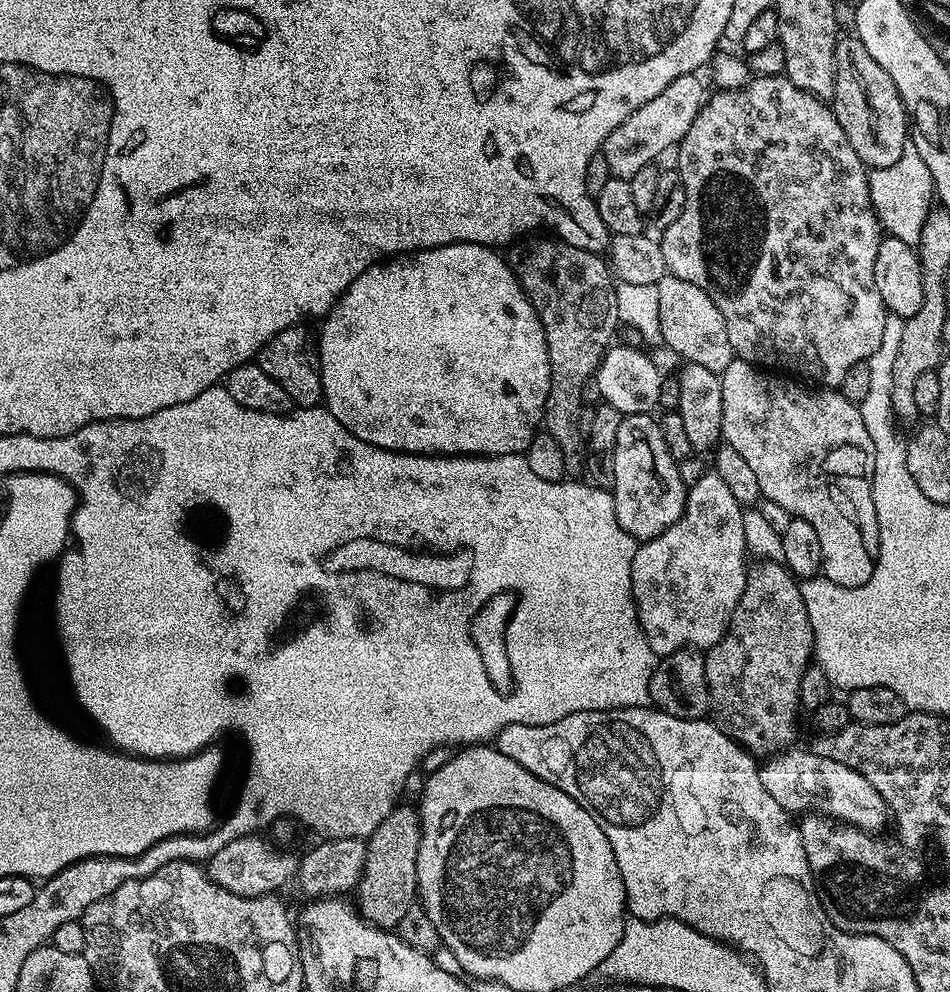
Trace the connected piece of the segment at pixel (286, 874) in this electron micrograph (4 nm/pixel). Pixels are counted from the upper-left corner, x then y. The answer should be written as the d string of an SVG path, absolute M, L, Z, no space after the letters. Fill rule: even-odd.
M253 834L243 836L218 850L214 858L206 862L208 877L222 890L239 896L270 896L279 893L279 888L284 883L295 877L298 867L297 853L283 852L275 848L268 840L263 840L263 835Z

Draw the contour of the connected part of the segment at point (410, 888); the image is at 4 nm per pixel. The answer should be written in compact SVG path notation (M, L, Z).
M397 806L394 811L367 837L364 873L354 889L354 907L363 920L375 928L399 929L406 910L418 900L416 871L418 870L418 846L420 845L420 814L415 807Z

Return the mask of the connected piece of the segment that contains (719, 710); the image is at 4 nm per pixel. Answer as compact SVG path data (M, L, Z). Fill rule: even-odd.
M757 559L748 569L746 586L742 590L742 598L738 598L738 606L734 606L734 614L730 618L724 636L712 648L707 649L704 665L706 666L706 686L708 687L708 702L710 705L710 716L715 724L722 729L731 740L735 740L741 748L753 753L775 754L785 751L793 743L796 736L796 712L801 711L800 706L800 683L802 674L807 670L814 660L814 649L812 646L812 627L810 618L806 614L806 604L802 602L800 584L788 571L783 563L776 560Z

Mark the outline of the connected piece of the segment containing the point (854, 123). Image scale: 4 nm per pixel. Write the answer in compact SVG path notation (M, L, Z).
M855 38L837 39L834 50L834 94L830 107L838 118L838 126L846 133L854 154L869 169L885 168L898 162L910 140L910 121L902 98L894 86L894 78L866 54L866 46Z

